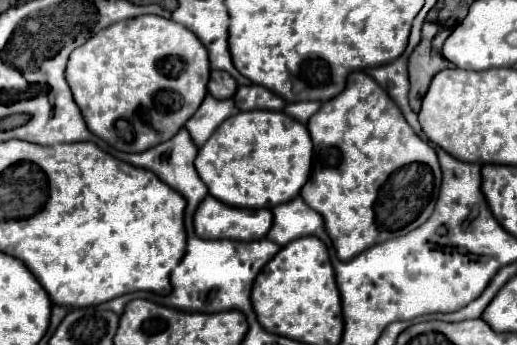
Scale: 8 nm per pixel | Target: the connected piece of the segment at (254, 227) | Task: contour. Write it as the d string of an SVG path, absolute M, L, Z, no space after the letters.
M206 195L194 213L198 237L232 237L236 241L262 239L272 225L270 209L238 209Z

